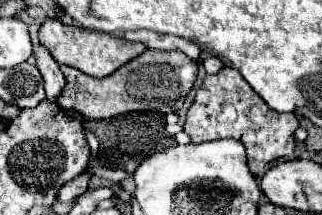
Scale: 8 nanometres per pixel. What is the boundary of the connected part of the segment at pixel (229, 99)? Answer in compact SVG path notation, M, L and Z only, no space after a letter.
M222 67L216 75L206 75L192 107L188 109L188 117L184 123L184 131L194 143L216 141L226 137L242 141L246 145L250 171L256 177L262 175L272 161L288 159L294 153L294 131L298 127L300 121L294 113L272 111L256 93L252 93L252 87L232 67Z

